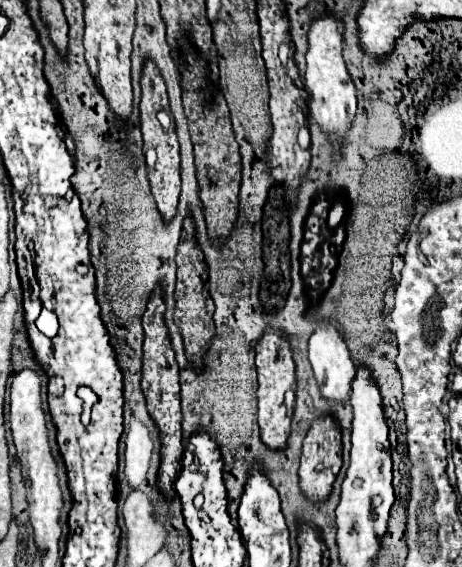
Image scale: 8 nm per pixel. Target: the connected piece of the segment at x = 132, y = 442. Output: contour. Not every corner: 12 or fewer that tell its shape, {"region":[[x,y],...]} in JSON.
{"region":[[132,419],[126,435],[126,469],[132,491],[146,479],[152,441]]}

